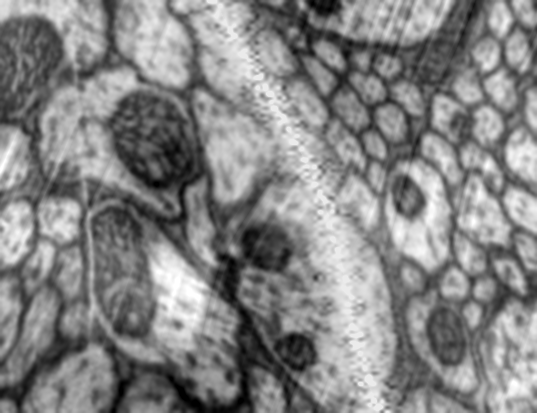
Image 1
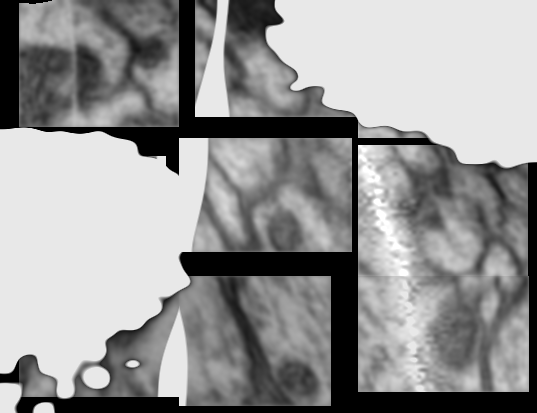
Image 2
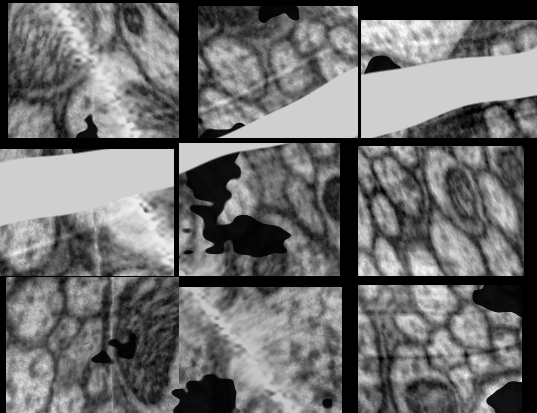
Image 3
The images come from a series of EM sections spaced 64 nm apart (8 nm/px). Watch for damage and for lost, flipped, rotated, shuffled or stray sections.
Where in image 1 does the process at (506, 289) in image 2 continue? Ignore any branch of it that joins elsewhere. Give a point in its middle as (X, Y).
(484, 288)

